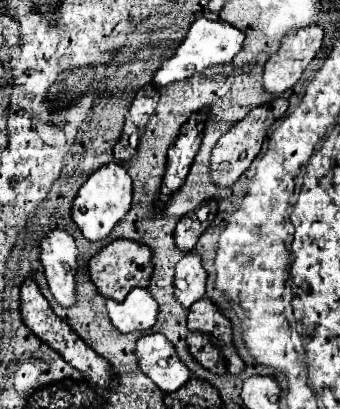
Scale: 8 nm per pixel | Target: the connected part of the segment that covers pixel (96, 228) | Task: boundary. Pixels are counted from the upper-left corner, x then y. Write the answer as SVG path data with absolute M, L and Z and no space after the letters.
M108 162L102 168L98 168L78 190L72 202L72 220L76 222L84 238L88 238L90 242L104 240L118 224L118 220L130 210L130 202L132 202L132 180L128 172L124 170L124 166Z

